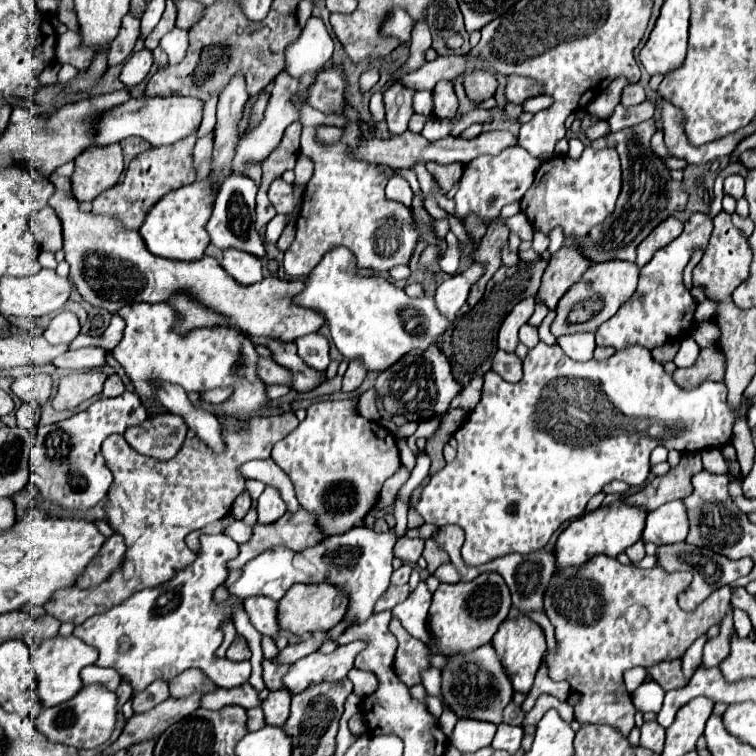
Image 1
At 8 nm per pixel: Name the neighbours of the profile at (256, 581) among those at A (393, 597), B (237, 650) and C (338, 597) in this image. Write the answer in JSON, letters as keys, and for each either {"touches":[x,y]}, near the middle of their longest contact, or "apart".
{"A":{"touches":[378,598]},"B":"apart","C":{"touches":[320,582]}}

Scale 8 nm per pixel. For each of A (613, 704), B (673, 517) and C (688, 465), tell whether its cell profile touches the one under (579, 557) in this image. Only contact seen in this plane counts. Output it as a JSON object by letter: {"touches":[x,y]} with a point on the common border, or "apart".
{"A":{"touches":[586,562]},"B":{"touches":[644,524]},"C":{"touches":[634,505]}}

